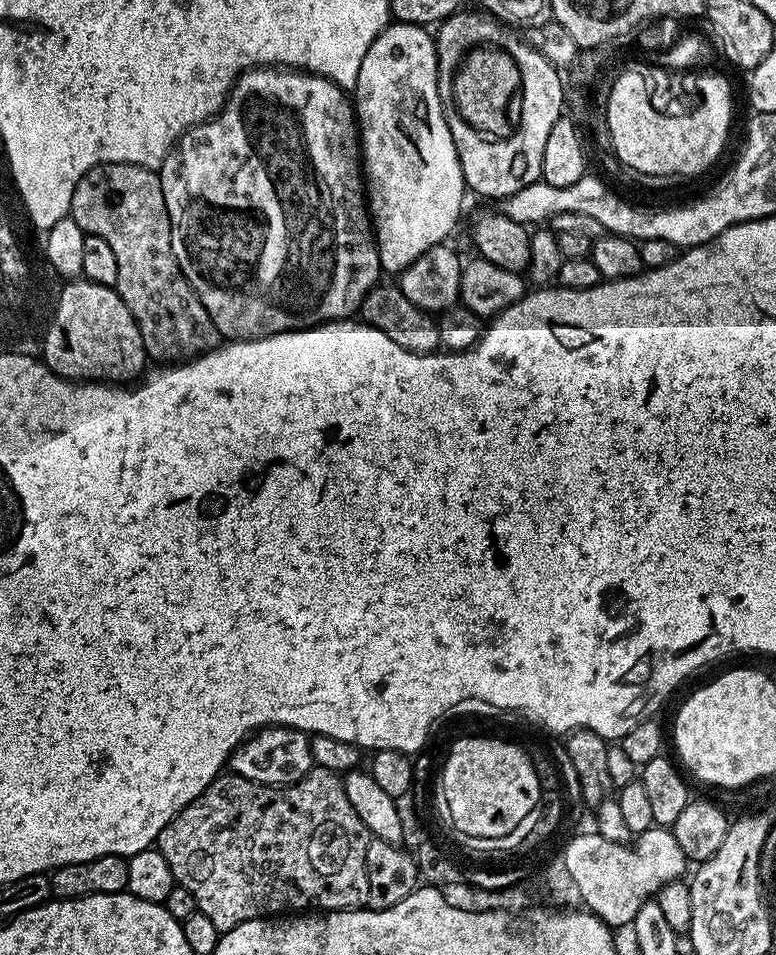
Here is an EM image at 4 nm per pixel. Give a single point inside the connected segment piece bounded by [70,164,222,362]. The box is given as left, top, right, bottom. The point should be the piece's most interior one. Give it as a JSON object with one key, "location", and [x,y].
{"location":[123,203]}

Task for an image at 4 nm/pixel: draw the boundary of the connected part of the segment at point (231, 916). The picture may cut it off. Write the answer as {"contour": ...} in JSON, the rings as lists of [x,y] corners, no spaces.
{"contour":[[[312,767],[312,769],[300,779],[297,784],[285,784],[277,786],[274,784],[259,784],[253,780],[247,780],[235,774],[221,774],[212,781],[211,786],[205,790],[194,802],[185,806],[179,814],[160,831],[160,837],[156,839],[155,847],[166,858],[166,866],[170,866],[170,874],[177,882],[177,885],[190,894],[194,894],[194,902],[197,909],[214,922],[214,926],[221,934],[234,930],[247,920],[258,920],[271,917],[273,914],[288,914],[293,910],[304,910],[307,904],[317,904],[317,909],[343,912],[345,910],[360,910],[367,905],[370,894],[370,882],[366,870],[366,850],[370,833],[358,818],[354,806],[350,806],[350,798],[346,798],[343,779],[337,773],[325,768]]]}

